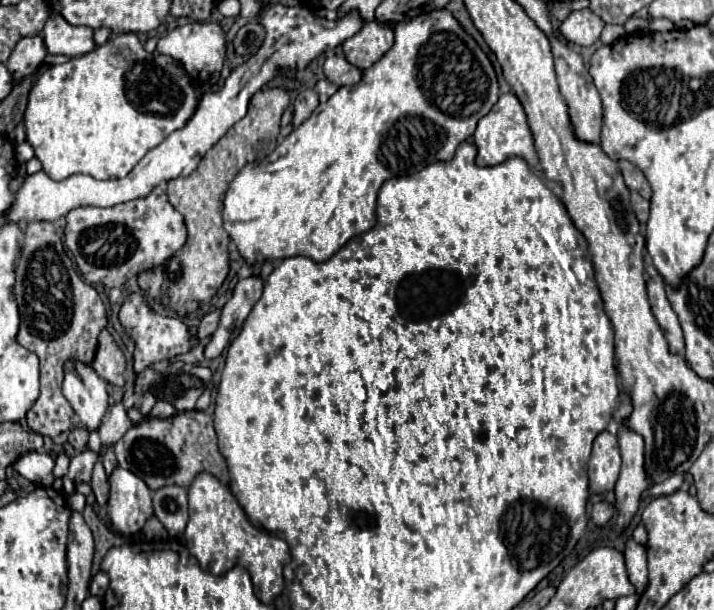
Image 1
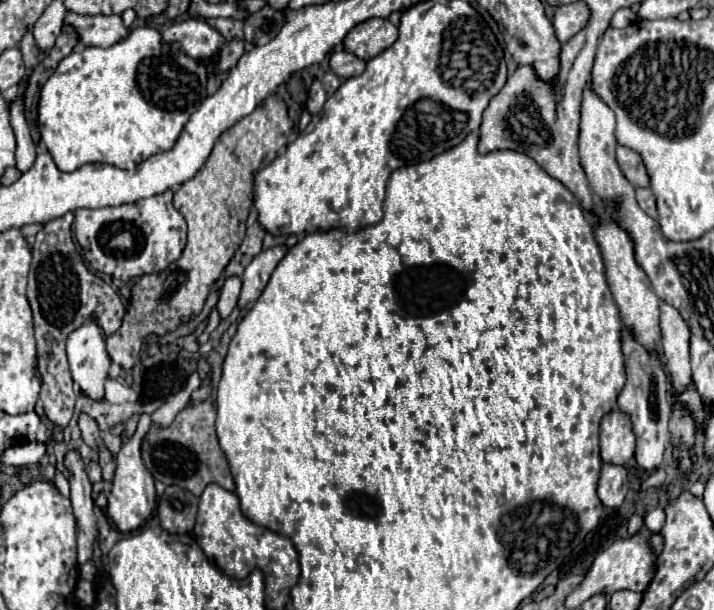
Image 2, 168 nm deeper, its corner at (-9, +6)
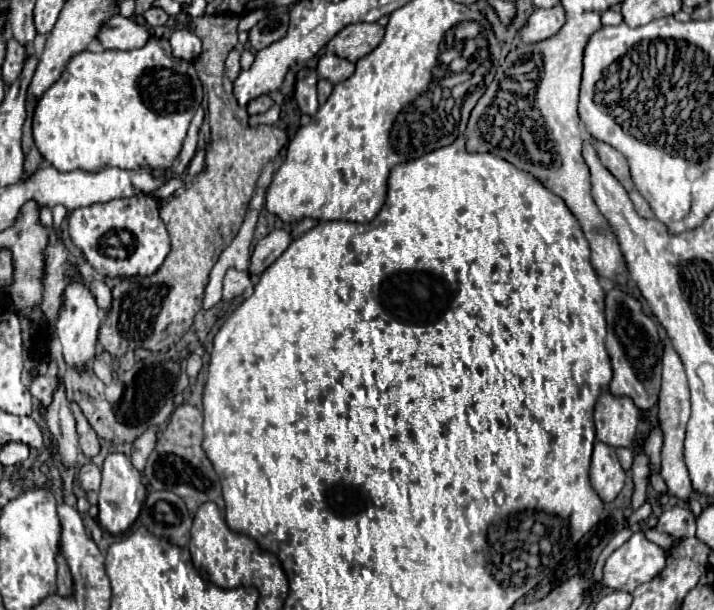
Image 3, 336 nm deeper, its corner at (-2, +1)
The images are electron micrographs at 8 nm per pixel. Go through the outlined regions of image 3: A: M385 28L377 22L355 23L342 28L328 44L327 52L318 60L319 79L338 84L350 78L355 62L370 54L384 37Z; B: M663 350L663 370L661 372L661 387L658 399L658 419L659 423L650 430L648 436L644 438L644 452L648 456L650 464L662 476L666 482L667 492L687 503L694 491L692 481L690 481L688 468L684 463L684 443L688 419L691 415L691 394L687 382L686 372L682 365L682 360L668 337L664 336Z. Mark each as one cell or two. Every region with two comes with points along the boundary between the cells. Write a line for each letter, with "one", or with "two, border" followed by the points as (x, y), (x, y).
A: two, border (327, 52), (333, 52), (354, 63)
B: two, border (659, 423), (663, 440), (660, 450), (659, 471)

